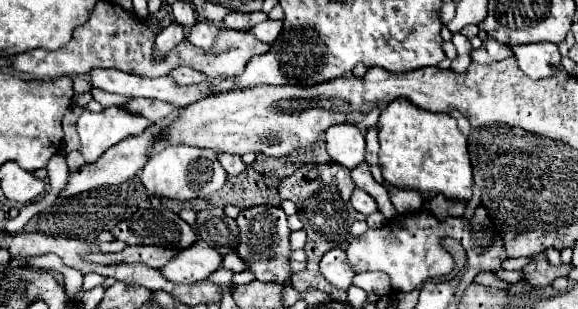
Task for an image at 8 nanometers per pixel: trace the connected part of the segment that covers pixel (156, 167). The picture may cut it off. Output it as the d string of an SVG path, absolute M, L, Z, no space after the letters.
M167 146L149 158L139 178L151 196L163 196L169 200L187 202L195 198L205 198L223 188L227 172L223 172L223 166L217 160L217 152L191 146Z

